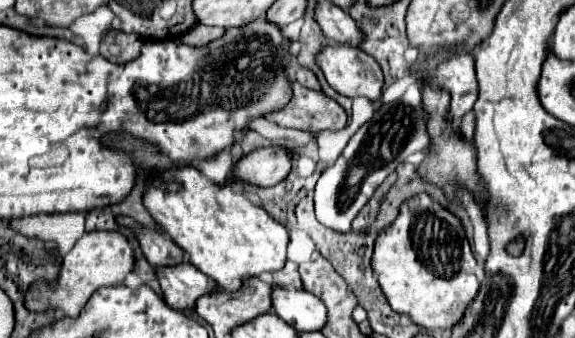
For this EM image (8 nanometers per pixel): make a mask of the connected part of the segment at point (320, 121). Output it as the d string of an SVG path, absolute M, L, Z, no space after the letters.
M292 82L292 100L282 112L266 116L284 128L296 128L304 132L318 134L322 130L342 130L346 128L348 116L342 112L340 104L330 100L324 92L314 92Z

